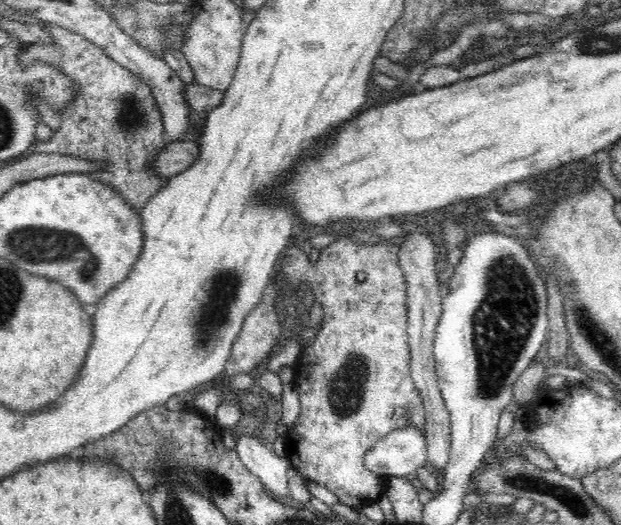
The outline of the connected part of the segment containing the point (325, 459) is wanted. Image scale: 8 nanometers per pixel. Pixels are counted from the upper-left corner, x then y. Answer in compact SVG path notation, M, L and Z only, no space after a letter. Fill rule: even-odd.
M343 235L320 251L314 263L297 244L290 243L281 264L288 285L296 287L309 283L314 302L323 305L324 314L313 344L300 352L293 367L293 381L298 386L301 409L297 424L285 436L288 458L308 481L326 487L340 503L352 508L378 504L388 485L382 474L366 468L364 455L393 429L415 424L422 430L426 425L423 397L410 371L407 287L404 272L398 264L398 253L398 245L388 245L387 242L367 245ZM358 271L365 273L363 282L356 278Z

